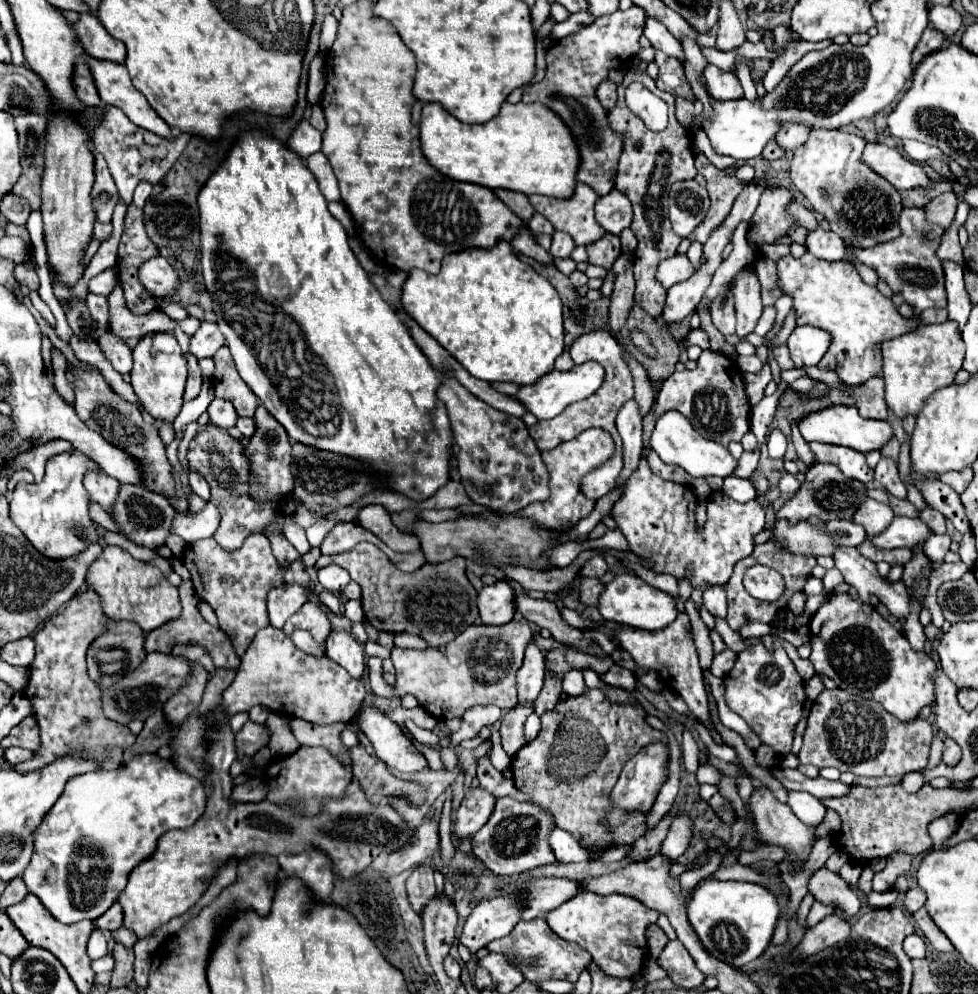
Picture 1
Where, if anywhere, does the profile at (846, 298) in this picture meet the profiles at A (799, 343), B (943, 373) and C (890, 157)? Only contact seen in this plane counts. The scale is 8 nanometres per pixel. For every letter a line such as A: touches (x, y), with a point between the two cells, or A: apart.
A: touches (821, 329)
B: touches (892, 339)
C: apart

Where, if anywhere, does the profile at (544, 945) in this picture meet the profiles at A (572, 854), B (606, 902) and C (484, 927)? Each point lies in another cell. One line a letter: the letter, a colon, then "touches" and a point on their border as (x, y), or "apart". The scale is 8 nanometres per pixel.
A: apart
B: touches (567, 941)
C: touches (504, 935)

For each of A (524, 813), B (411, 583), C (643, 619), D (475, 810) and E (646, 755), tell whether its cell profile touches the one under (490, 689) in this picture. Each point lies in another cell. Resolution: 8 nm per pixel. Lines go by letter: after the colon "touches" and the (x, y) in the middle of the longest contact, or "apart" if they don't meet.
A: apart
B: touches (455, 638)
C: apart
D: apart
E: apart

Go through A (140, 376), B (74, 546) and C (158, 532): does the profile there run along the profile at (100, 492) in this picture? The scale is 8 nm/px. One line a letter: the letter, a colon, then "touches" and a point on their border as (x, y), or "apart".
A: apart
B: touches (85, 486)
C: touches (115, 500)

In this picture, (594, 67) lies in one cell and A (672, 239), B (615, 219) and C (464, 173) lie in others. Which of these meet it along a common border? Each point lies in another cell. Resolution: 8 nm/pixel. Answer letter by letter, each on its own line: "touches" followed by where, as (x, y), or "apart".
A: touches (620, 146)
B: touches (607, 193)
C: touches (567, 127)

